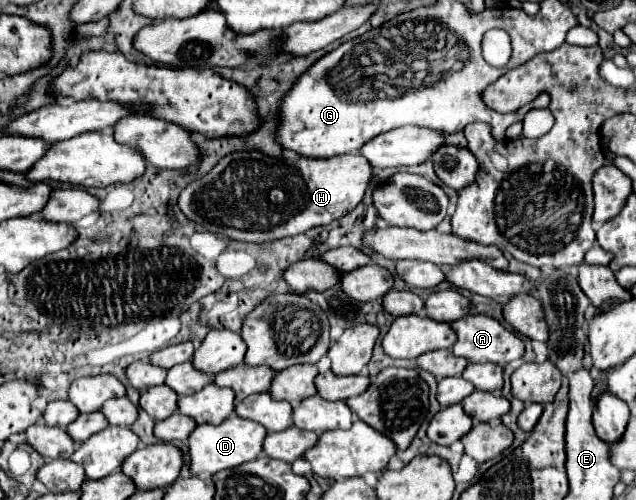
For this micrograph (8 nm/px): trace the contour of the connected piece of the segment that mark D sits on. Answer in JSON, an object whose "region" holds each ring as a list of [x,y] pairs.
{"region":[[[228,417],[220,425],[198,425],[188,437],[190,447],[190,471],[196,477],[212,477],[222,469],[238,467],[240,463],[248,463],[262,453],[262,443],[268,431],[260,427],[260,423],[252,423],[250,419]]]}

